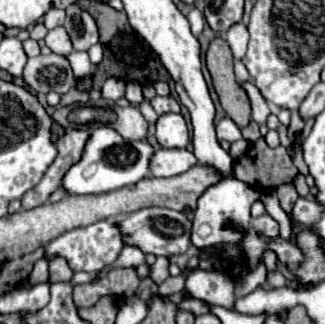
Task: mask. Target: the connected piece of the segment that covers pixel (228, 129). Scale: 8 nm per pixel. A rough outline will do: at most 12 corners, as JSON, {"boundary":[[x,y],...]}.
{"boundary":[[229,117],[217,123],[217,139],[241,139],[239,127]]}

